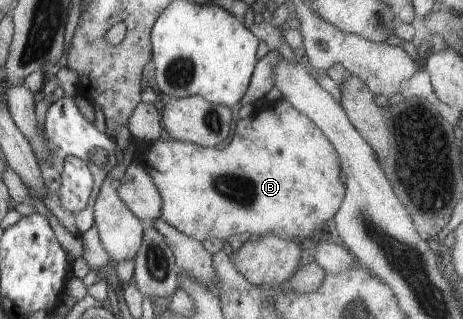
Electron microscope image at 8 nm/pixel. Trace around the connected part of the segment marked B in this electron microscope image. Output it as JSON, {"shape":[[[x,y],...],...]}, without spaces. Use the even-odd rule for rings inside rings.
{"shape":[[[282,97],[269,103],[261,111],[251,112],[243,119],[238,119],[234,128],[233,136],[226,148],[217,150],[215,148],[202,148],[189,142],[178,142],[169,139],[169,141],[155,141],[143,143],[133,140],[135,143],[135,157],[133,162],[141,165],[147,172],[147,175],[154,181],[157,191],[161,198],[161,211],[159,219],[174,227],[177,231],[185,234],[187,237],[196,239],[204,244],[212,244],[214,241],[225,240],[229,235],[248,235],[255,233],[258,236],[265,236],[266,233],[283,237],[284,239],[293,239],[299,244],[306,246],[307,243],[319,236],[323,236],[325,222],[332,219],[337,213],[344,196],[344,183],[339,180],[340,161],[335,148],[329,143],[329,140],[321,133],[321,130],[300,111],[297,111],[289,102]]]}

